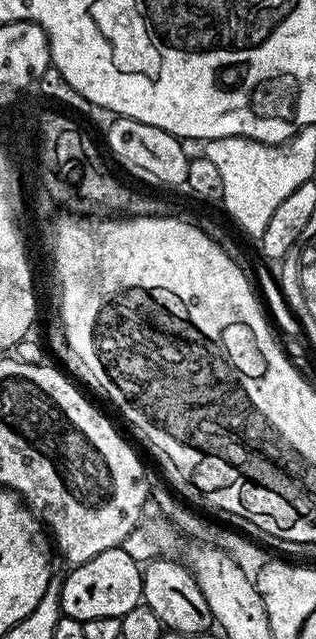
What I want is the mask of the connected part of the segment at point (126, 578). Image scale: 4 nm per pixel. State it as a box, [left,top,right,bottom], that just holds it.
[60,547,143,623]

